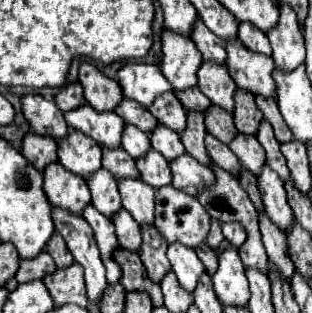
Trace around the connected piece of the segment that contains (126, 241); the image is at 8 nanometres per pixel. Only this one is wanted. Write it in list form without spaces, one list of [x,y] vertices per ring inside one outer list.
[[[120,209],[118,213],[112,215],[112,223],[114,223],[116,235],[118,235],[118,243],[124,249],[138,251],[142,245],[142,237],[140,237],[140,227],[138,227],[138,223],[134,223],[132,215],[128,211]]]

